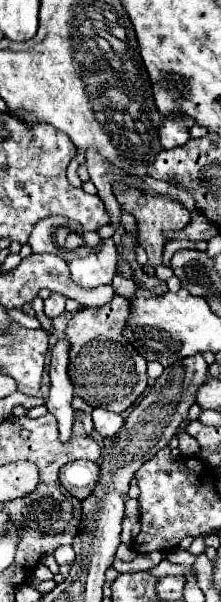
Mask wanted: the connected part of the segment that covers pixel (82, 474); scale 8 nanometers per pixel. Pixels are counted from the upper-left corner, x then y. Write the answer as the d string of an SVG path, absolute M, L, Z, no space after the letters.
M90 460L68 462L66 466L60 468L62 486L66 488L70 496L80 498L80 500L92 494L98 478L100 478L100 468L96 462L90 462Z

